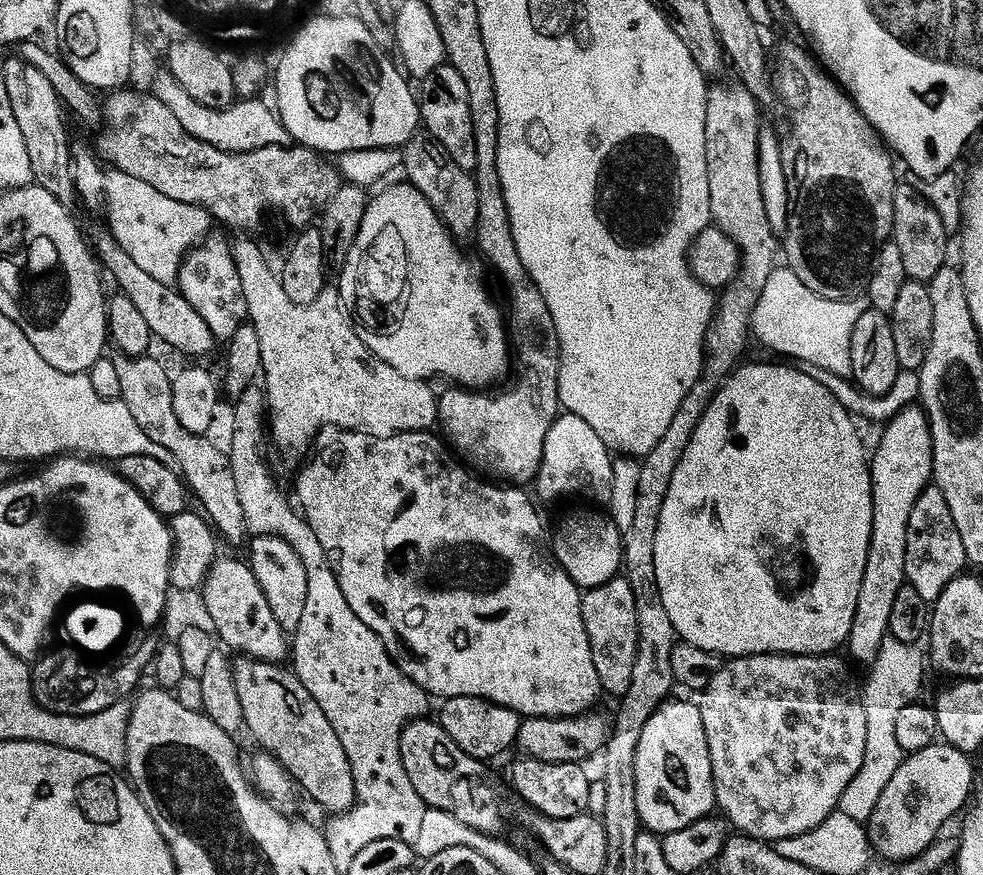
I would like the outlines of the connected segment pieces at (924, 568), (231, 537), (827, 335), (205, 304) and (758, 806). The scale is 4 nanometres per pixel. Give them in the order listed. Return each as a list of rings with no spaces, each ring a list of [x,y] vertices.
[[[930,484],[917,496],[907,519],[906,558],[903,560],[905,581],[930,604],[942,592],[946,582],[963,573],[966,565],[962,538],[946,505],[945,496],[936,485]]]
[[[115,353],[111,357],[120,383],[119,399],[133,415],[134,422],[137,422],[154,442],[169,450],[174,462],[179,463],[180,476],[195,503],[197,500],[201,504],[199,507],[203,515],[211,522],[215,531],[223,539],[225,536],[230,543],[243,545],[246,540],[244,515],[242,506],[238,503],[238,490],[234,486],[229,453],[225,449],[223,452],[214,441],[208,440],[207,435],[191,433],[178,422],[172,407],[170,372],[167,372],[160,361],[150,357],[148,354],[132,357],[124,353]]]
[[[791,270],[785,271],[785,276],[773,274],[766,282],[766,286],[760,291],[760,298],[752,308],[750,332],[756,336],[768,348],[773,348],[774,353],[790,355],[792,358],[802,358],[806,362],[814,362],[833,374],[851,377],[850,366],[850,338],[854,329],[854,322],[858,316],[868,310],[870,305],[867,299],[853,298],[850,300],[831,300],[822,298],[822,294],[814,294]]]
[[[209,234],[195,248],[189,248],[174,284],[202,316],[217,341],[227,341],[245,323],[248,307],[246,298],[240,295],[238,270],[232,261],[232,244],[226,237]]]
[[[836,654],[734,656],[721,663],[714,678],[710,678],[710,682],[699,693],[699,696],[702,730],[706,730],[706,746],[710,750],[710,770],[716,795],[715,807],[737,833],[752,836],[756,840],[775,842],[782,838],[790,838],[794,834],[802,834],[806,830],[818,826],[818,822],[822,822],[822,818],[826,818],[831,812],[839,809],[842,792],[858,773],[859,766],[862,765],[866,741],[866,713],[863,709],[861,689],[857,682],[855,684],[852,681],[847,666],[836,657]]]

